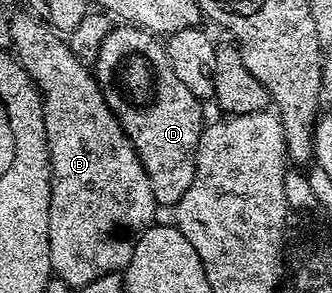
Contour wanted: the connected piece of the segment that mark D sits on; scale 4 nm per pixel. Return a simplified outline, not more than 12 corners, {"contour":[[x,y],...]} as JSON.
{"contour":[[118,24],[92,73],[155,203],[194,179],[203,103],[149,30]]}

